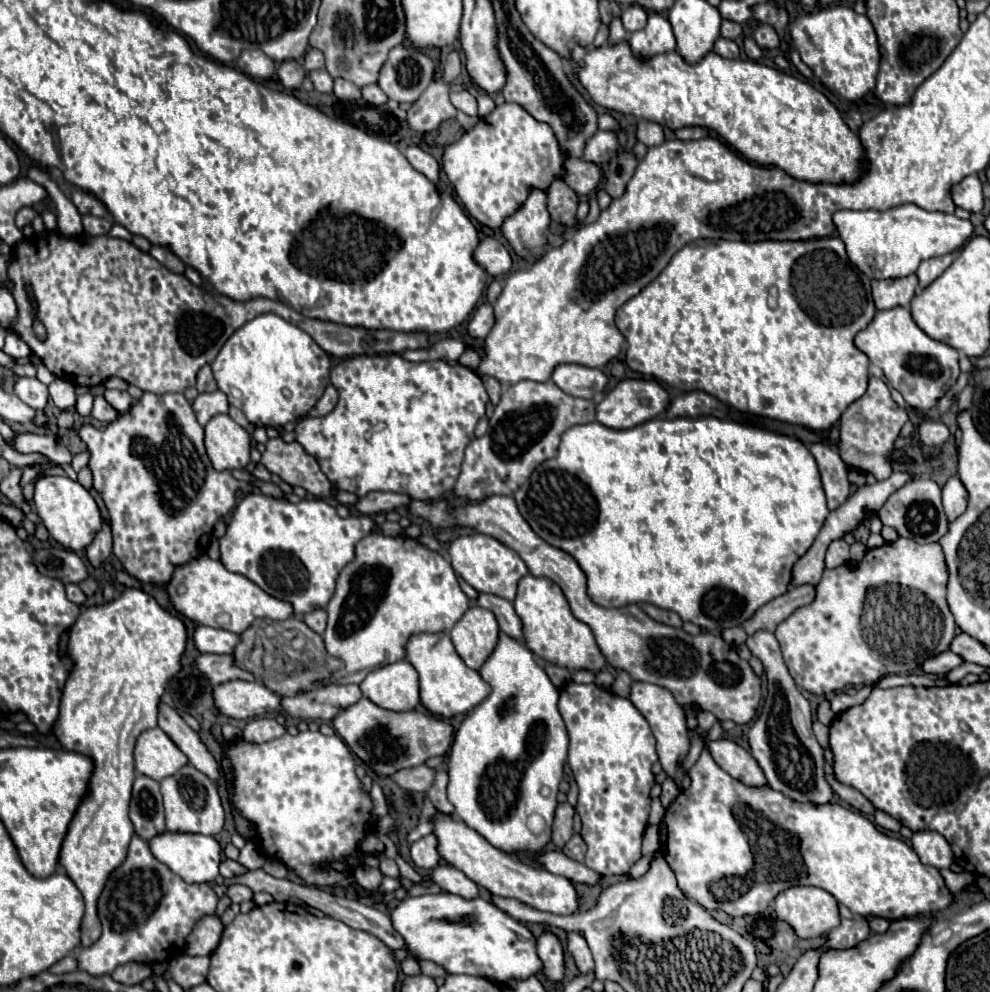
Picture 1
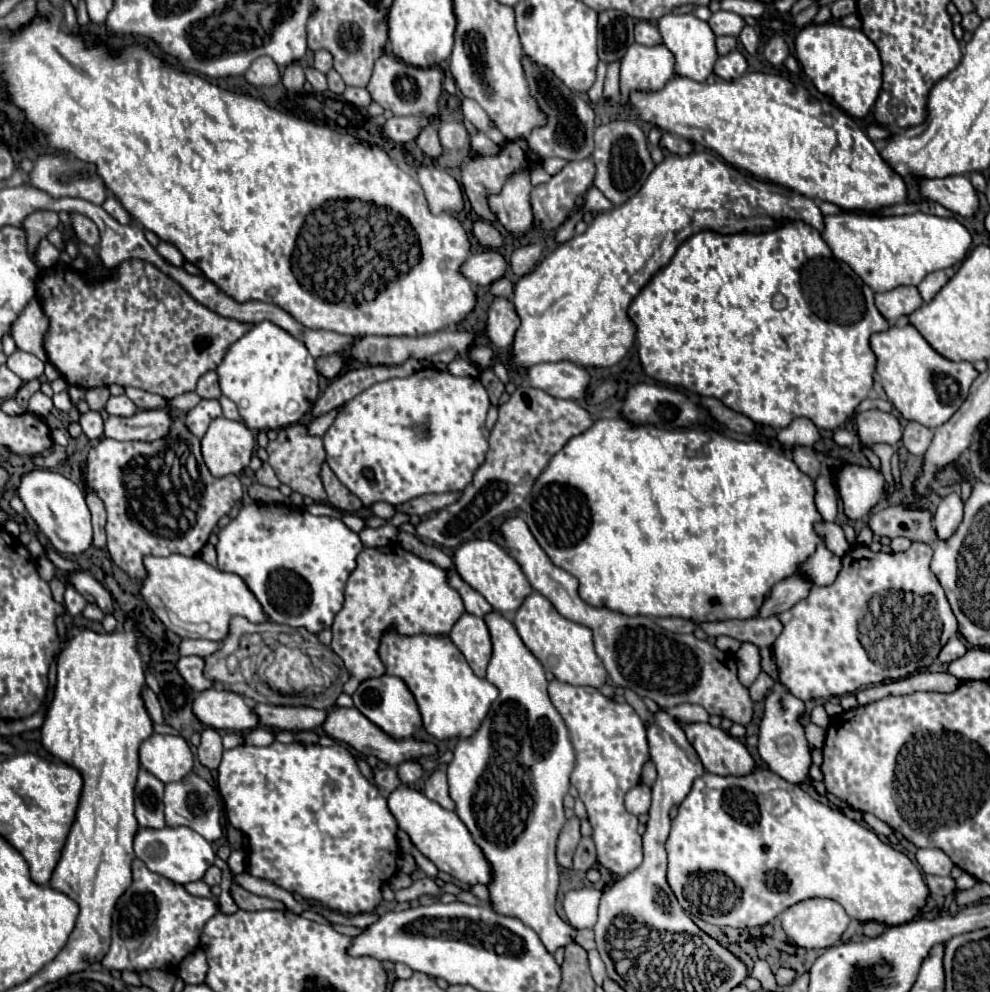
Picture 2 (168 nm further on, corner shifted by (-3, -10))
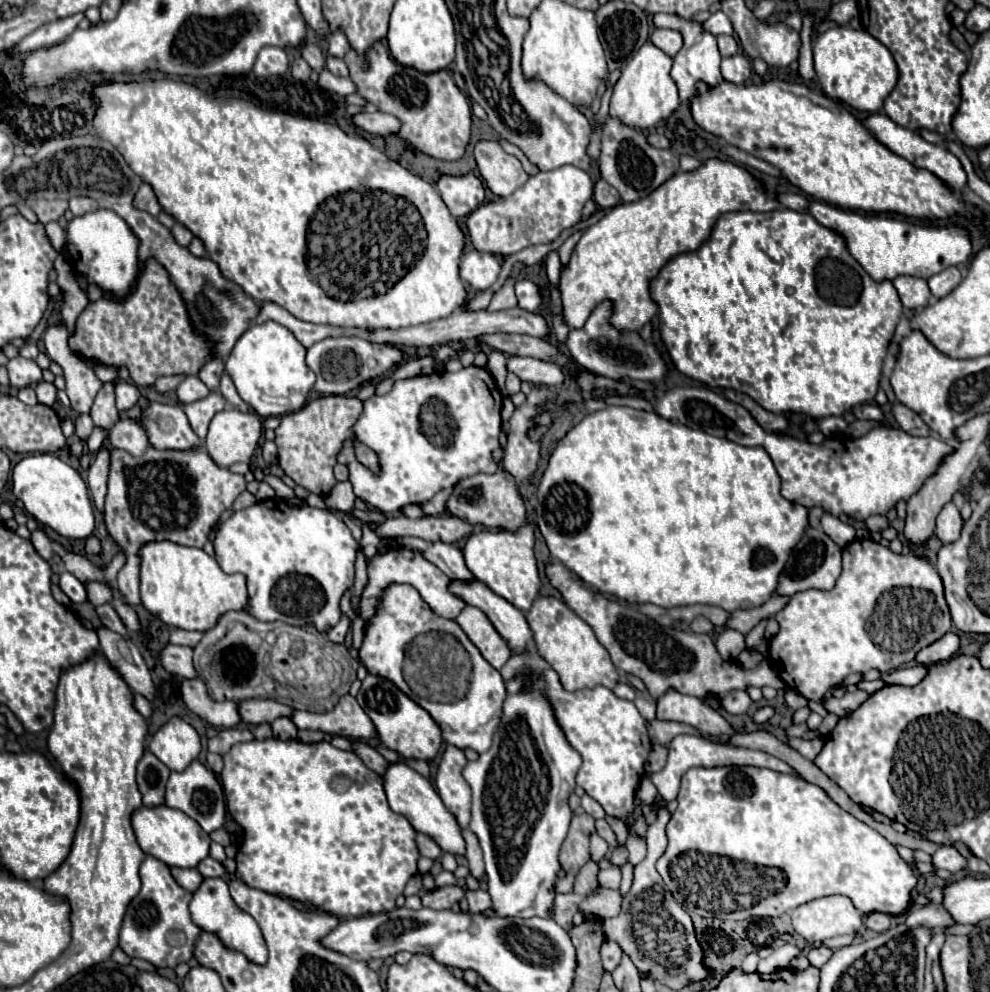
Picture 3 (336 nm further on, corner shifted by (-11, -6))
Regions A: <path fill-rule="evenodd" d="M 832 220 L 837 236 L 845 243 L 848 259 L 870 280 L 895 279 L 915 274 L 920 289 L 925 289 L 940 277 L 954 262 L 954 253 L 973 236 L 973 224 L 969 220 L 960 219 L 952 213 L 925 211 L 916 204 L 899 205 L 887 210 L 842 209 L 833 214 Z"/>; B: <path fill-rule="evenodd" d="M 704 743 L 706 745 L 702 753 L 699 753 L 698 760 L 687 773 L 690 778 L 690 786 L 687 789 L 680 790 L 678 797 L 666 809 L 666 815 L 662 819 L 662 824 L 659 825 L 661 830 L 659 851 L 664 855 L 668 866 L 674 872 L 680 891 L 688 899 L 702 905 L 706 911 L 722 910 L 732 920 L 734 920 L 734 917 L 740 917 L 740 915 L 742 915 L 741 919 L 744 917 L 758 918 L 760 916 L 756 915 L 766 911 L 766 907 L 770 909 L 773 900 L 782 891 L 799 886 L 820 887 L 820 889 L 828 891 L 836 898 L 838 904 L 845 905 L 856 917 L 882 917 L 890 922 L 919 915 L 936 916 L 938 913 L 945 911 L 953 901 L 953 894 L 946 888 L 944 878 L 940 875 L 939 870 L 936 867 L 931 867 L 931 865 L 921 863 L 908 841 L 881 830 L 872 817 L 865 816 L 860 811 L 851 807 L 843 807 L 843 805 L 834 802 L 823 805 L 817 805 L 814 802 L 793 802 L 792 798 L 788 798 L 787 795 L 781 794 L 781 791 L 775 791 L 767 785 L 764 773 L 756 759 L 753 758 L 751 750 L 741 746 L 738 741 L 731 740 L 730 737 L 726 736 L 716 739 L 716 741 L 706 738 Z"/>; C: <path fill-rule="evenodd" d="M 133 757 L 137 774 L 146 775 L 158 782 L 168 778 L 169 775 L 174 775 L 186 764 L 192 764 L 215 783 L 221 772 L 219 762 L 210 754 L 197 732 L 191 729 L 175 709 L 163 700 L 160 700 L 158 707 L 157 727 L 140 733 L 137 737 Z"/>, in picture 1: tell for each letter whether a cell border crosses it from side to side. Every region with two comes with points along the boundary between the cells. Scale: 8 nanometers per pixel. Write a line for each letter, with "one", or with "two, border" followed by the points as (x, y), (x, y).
A: two, border (953, 254), (946, 253), (924, 259), (915, 269), (915, 273)
B: two, border (706, 745), (709, 755), (732, 777), (750, 786), (766, 785)
C: two, border (157, 726), (181, 750), (189, 763)

